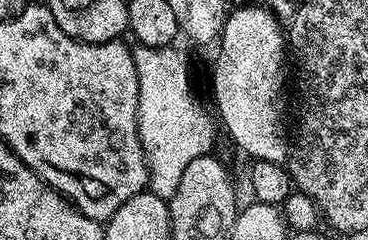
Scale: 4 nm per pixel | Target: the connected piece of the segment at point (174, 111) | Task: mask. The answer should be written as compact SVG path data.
M139 46L134 49L139 87L137 126L143 153L147 159L149 191L168 202L173 198L173 194L177 194L177 185L189 167L189 162L193 162L193 158L208 155L215 144L216 121L213 116L211 121L210 114L199 105L199 100L191 89L187 56L177 49L175 46Z

